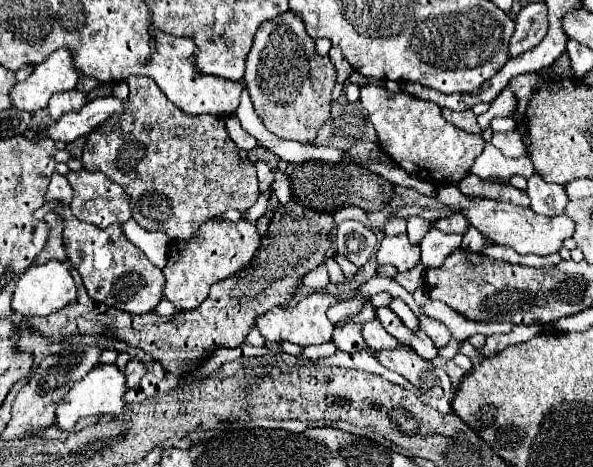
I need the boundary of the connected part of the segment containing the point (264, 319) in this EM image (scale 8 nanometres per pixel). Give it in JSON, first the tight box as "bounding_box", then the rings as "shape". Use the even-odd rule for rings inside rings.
{"bounding_box":[256,291,342,347],"shape":[[[316,291],[316,293],[310,293],[308,297],[304,297],[302,301],[298,301],[296,305],[270,309],[268,313],[260,315],[256,319],[256,327],[264,335],[266,341],[278,341],[278,343],[280,341],[292,341],[292,343],[302,345],[302,347],[320,345],[320,343],[326,343],[332,339],[332,329],[334,329],[334,325],[326,317],[326,311],[340,301],[342,299],[338,299],[326,291]]]}

